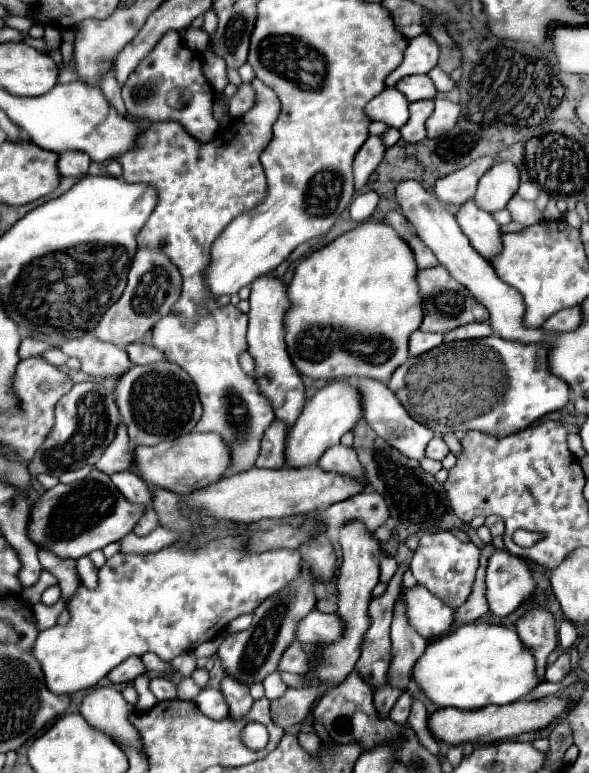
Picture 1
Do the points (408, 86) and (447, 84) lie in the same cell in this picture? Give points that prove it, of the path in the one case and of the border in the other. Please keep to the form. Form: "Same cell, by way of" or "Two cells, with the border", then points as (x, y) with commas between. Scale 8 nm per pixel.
Two cells, with the border (427, 75), (435, 83), (439, 95)

